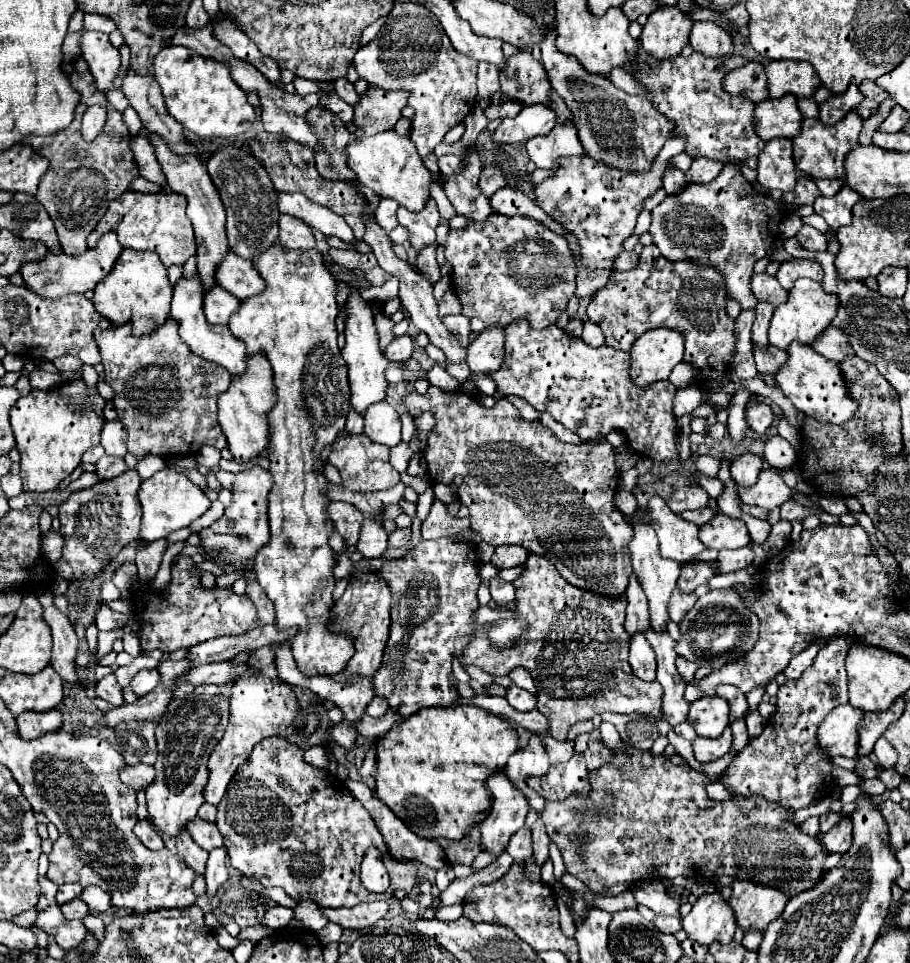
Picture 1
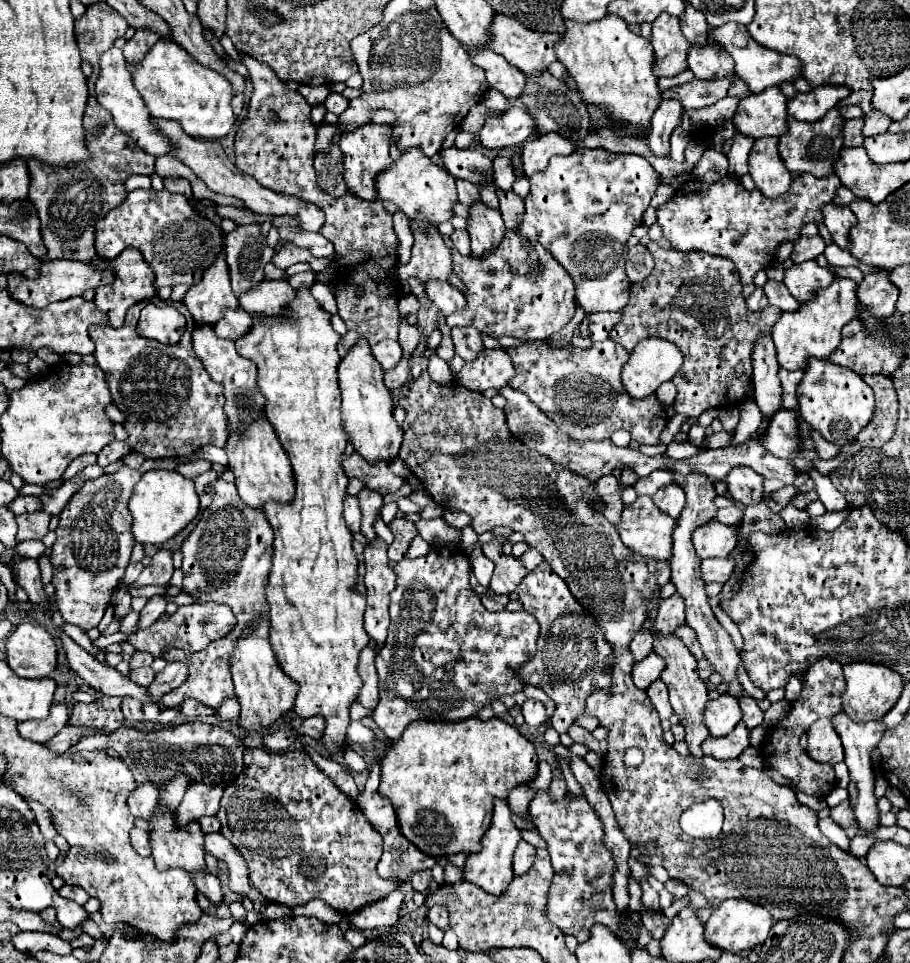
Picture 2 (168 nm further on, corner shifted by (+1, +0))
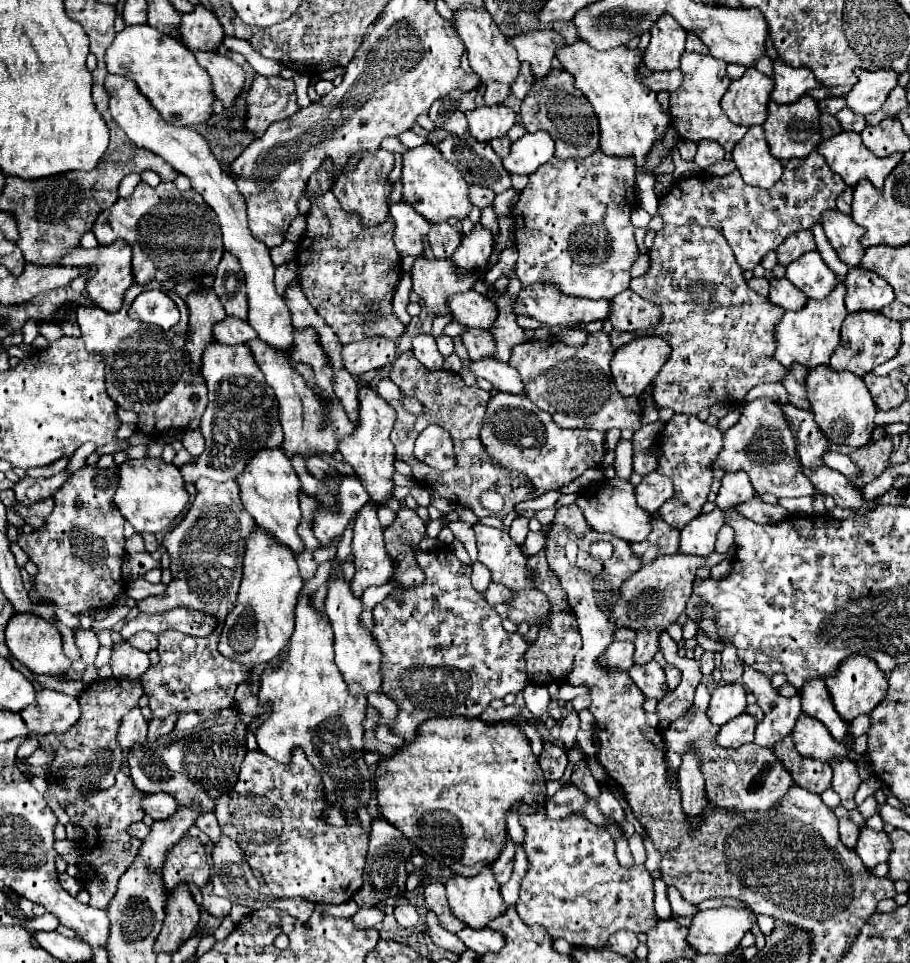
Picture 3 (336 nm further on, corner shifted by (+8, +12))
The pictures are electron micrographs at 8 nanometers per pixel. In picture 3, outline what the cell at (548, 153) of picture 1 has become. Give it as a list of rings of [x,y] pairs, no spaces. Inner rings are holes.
[[[545,131],[525,133],[511,145],[509,155],[503,159],[503,167],[509,173],[531,175],[553,155],[555,155],[555,143],[549,133]]]

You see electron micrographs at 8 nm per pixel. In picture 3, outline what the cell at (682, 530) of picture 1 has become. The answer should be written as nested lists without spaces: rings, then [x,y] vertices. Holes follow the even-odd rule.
[[[603,479],[599,483],[599,487],[593,491],[593,495],[589,497],[589,493],[583,493],[577,497],[575,501],[581,509],[583,515],[587,519],[587,523],[595,529],[595,531],[605,531],[611,535],[617,535],[629,543],[635,541],[643,541],[647,539],[647,535],[651,533],[651,521],[653,521],[653,513],[643,511],[637,505],[637,495],[635,495],[635,487],[629,481],[621,481],[621,479]]]

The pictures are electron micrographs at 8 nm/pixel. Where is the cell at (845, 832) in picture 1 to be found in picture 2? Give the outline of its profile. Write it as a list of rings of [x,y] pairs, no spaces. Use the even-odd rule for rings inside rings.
[[[848,799],[842,801],[840,805],[836,805],[832,809],[832,819],[846,829],[846,833],[848,833],[850,839],[858,833],[858,823],[856,823],[856,819],[852,819],[852,807],[850,807]]]

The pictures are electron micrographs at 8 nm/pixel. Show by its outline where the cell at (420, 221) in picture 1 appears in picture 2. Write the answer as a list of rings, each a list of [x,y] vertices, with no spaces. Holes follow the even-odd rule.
[[[414,223],[414,247],[408,265],[398,265],[398,280],[416,277],[422,285],[432,279],[448,281],[452,273],[450,249],[444,245],[442,235],[430,223]]]

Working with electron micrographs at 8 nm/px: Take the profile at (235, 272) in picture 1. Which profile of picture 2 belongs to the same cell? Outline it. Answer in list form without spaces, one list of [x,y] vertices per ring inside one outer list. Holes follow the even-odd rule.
[[[262,281],[256,289],[244,293],[238,301],[242,309],[248,313],[266,313],[266,315],[282,315],[288,303],[296,297],[296,291],[288,281]]]

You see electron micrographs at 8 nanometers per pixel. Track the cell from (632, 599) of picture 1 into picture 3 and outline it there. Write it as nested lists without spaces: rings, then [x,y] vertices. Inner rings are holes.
[[[615,641],[609,645],[609,651],[605,651],[605,667],[621,667],[621,671],[629,671],[633,665],[633,655],[633,641]]]

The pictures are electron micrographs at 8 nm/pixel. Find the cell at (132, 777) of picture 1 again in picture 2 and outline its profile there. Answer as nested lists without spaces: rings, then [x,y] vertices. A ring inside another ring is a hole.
[[[150,783],[136,787],[136,791],[128,799],[128,807],[130,807],[130,811],[136,819],[142,819],[142,821],[152,819],[154,813],[158,811],[158,807],[160,807],[158,789]]]

